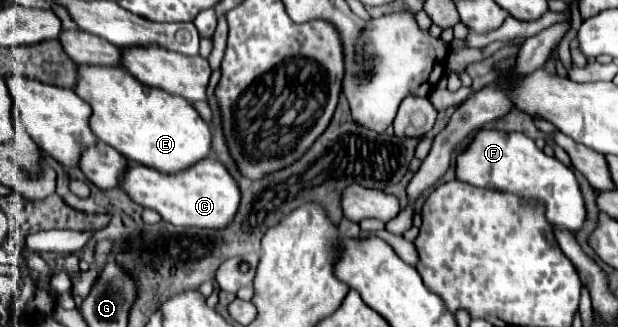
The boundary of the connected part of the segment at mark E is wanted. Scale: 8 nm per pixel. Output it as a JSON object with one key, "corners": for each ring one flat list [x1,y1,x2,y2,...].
{"corners":[[83,64,79,66,79,72,81,76,75,92,93,108,89,120,93,134,105,144,119,150,129,162,139,162,143,166,159,170,161,174,179,174,211,154,211,130,187,100,181,100,179,96,165,96,165,92,157,92,155,88,145,88,145,84,133,78,129,72,117,72,117,68,85,68]]}

